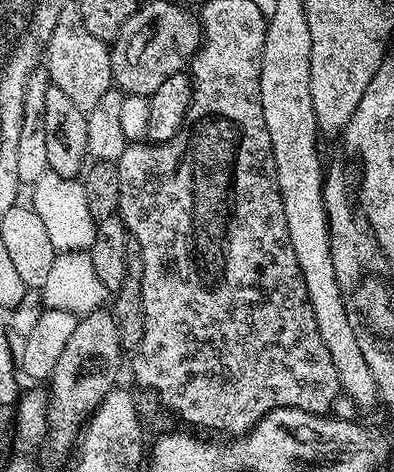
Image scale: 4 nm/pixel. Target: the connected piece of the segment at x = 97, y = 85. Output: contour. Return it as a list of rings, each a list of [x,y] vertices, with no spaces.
[[[63,17],[48,37],[44,48],[44,66],[51,84],[61,89],[82,111],[89,112],[97,105],[106,91],[112,87],[112,65],[110,64],[110,47],[100,37],[92,37],[88,29],[84,29],[82,22],[77,17]]]

